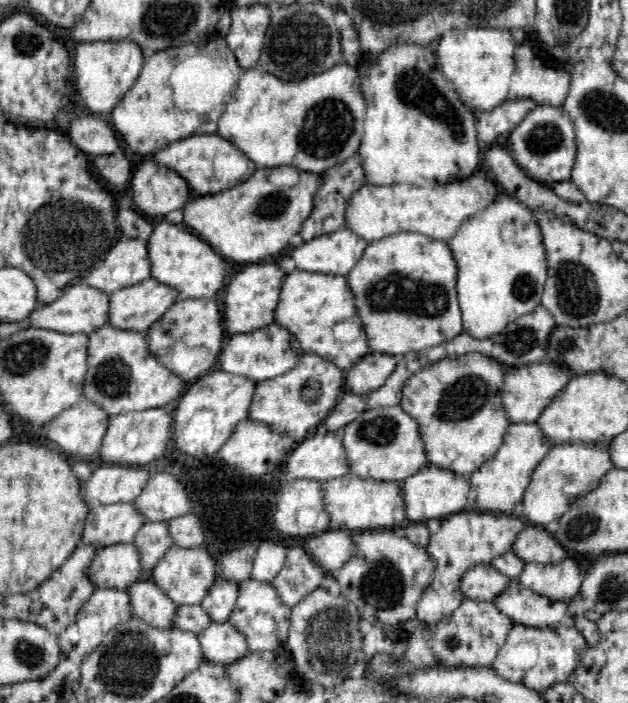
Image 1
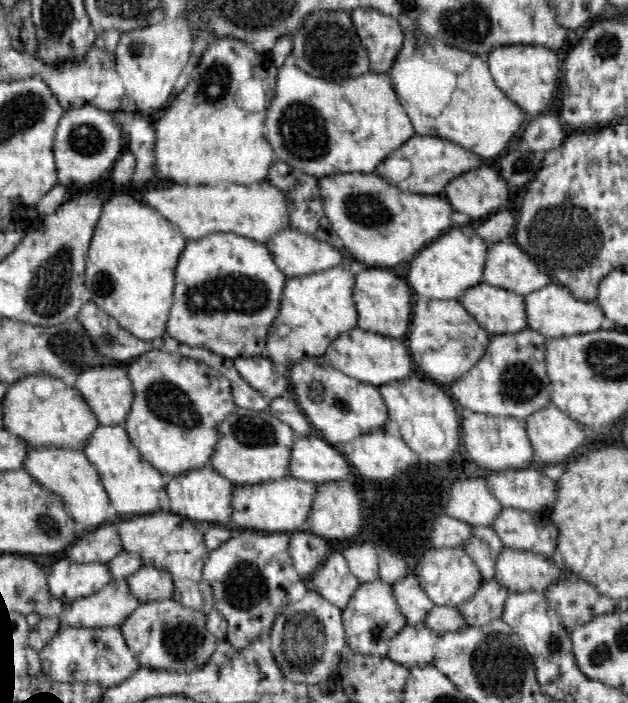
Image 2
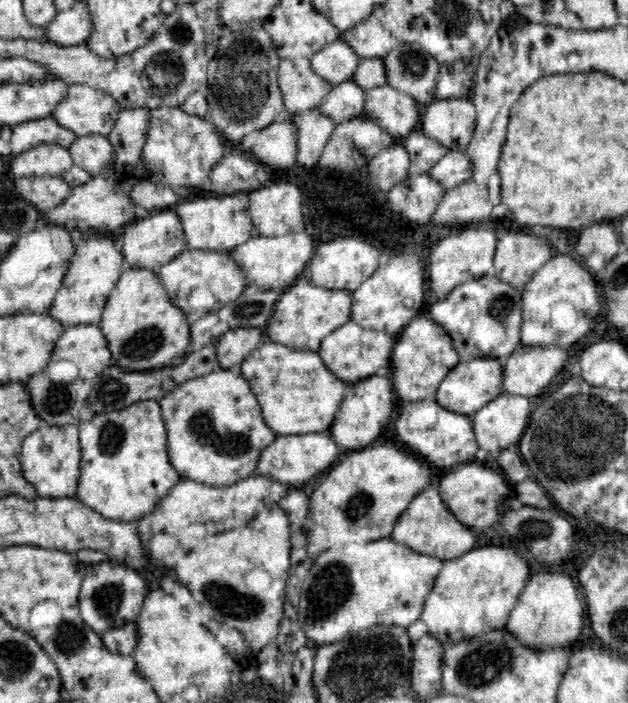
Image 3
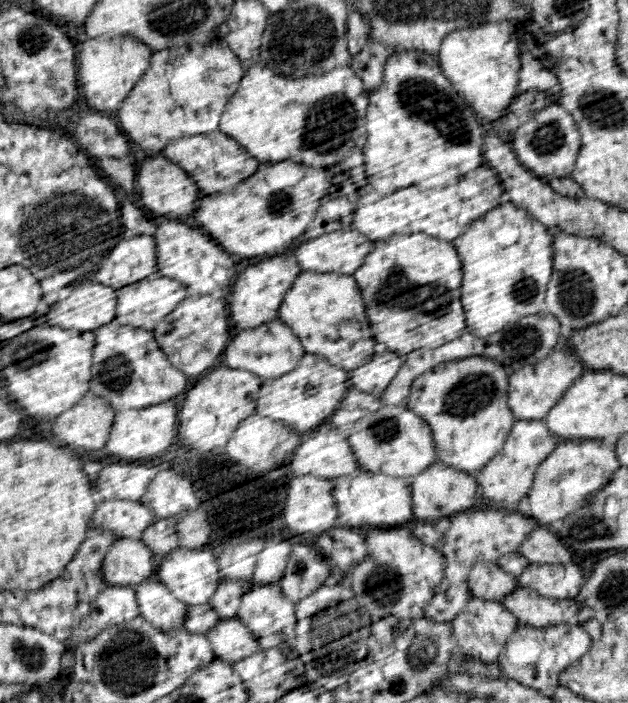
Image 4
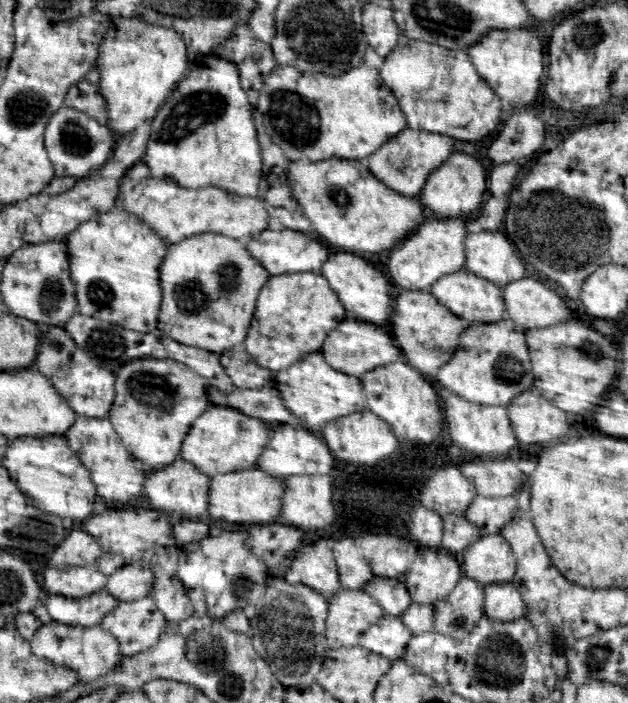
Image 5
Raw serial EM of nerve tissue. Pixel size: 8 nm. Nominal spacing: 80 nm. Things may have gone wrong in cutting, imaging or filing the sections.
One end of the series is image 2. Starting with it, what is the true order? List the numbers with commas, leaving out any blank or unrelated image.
2, 1, 4, 5, 3

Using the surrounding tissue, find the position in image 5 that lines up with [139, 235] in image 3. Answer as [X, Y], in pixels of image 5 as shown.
[158, 494]

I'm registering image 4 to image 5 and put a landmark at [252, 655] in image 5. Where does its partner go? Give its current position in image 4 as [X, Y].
[375, 655]

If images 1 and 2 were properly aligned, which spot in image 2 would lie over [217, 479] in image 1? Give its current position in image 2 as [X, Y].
[410, 479]

